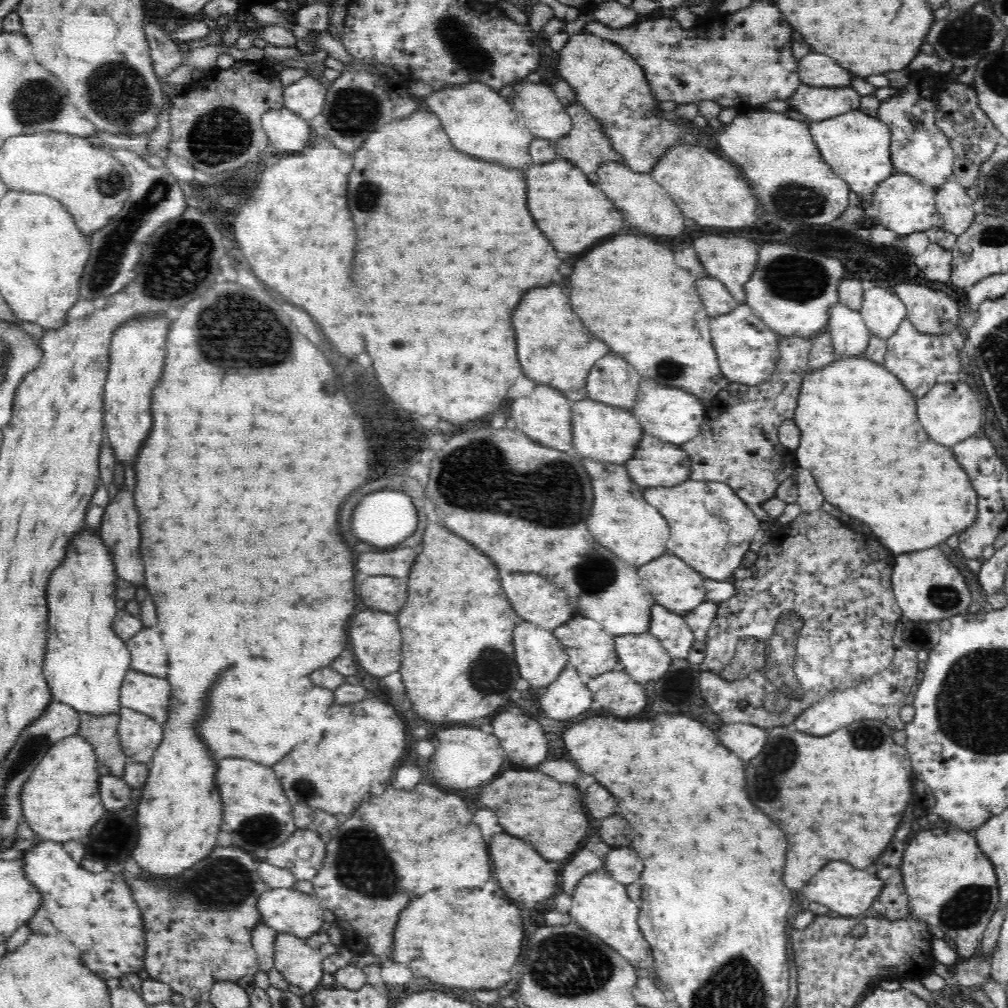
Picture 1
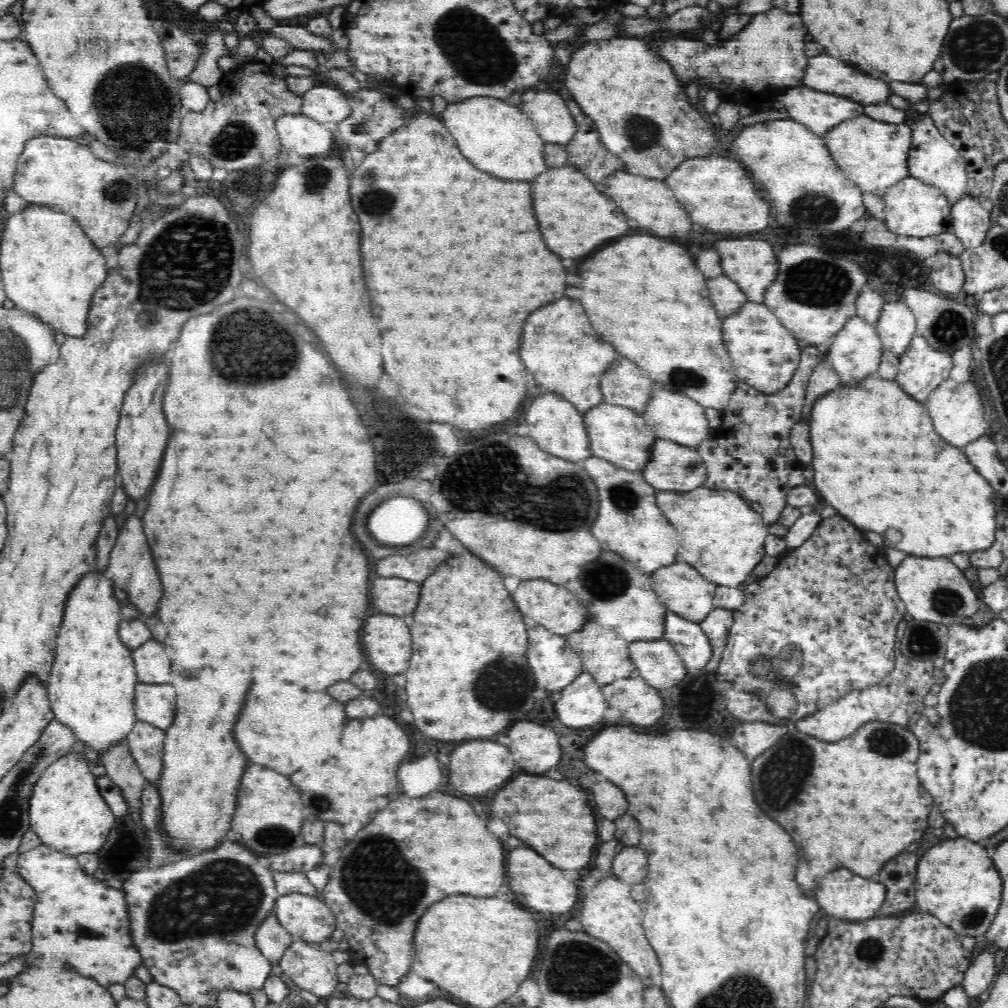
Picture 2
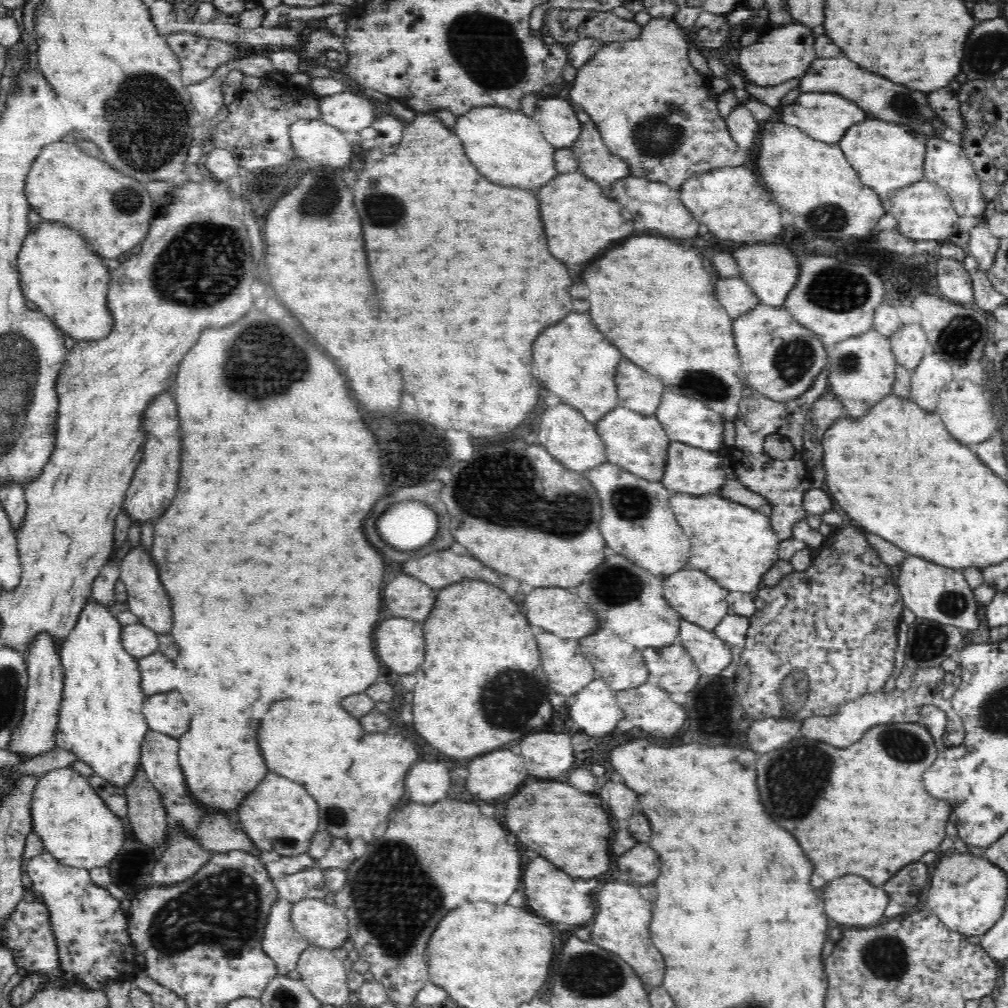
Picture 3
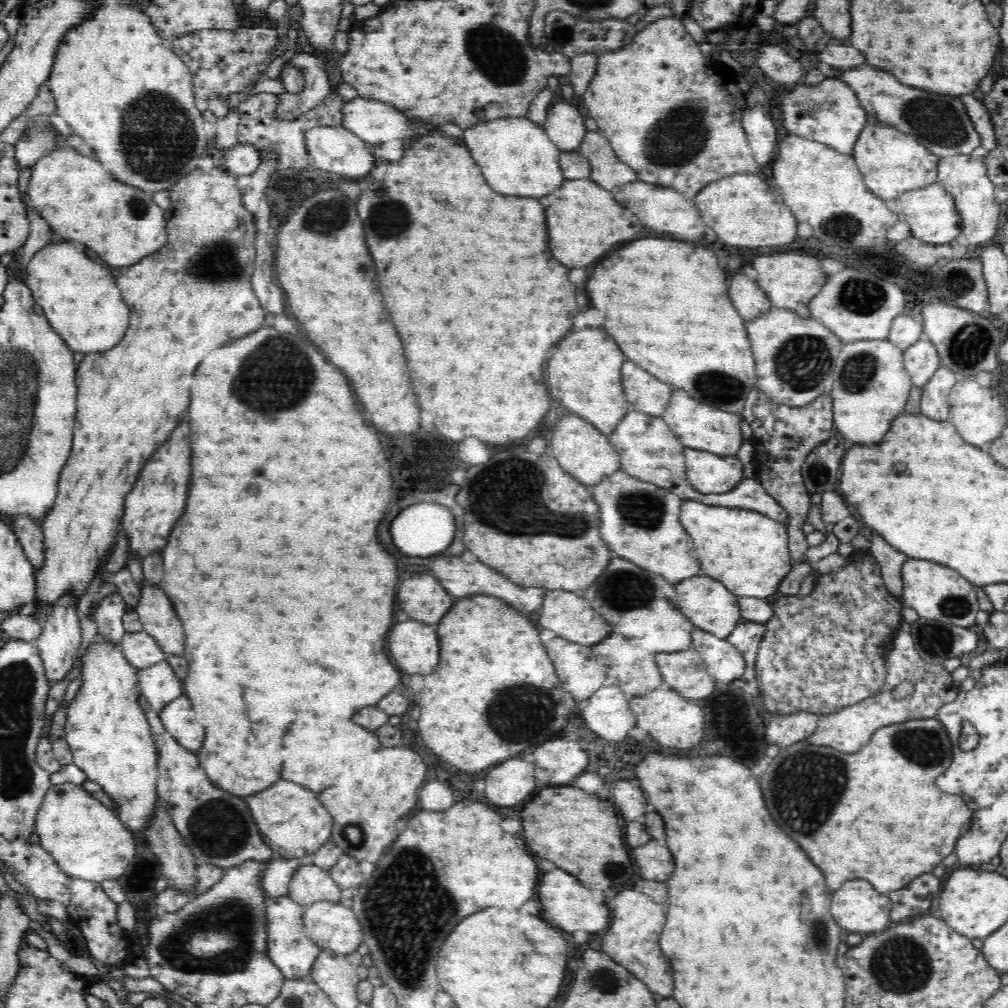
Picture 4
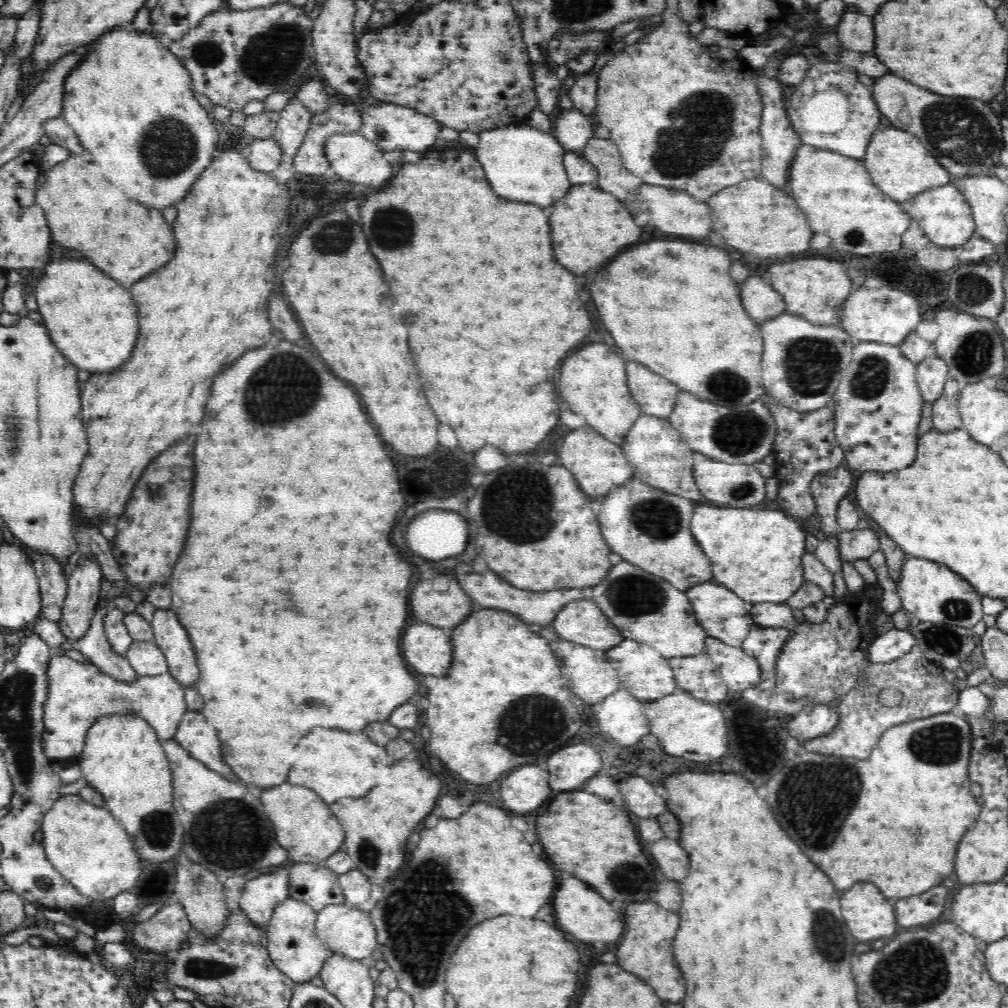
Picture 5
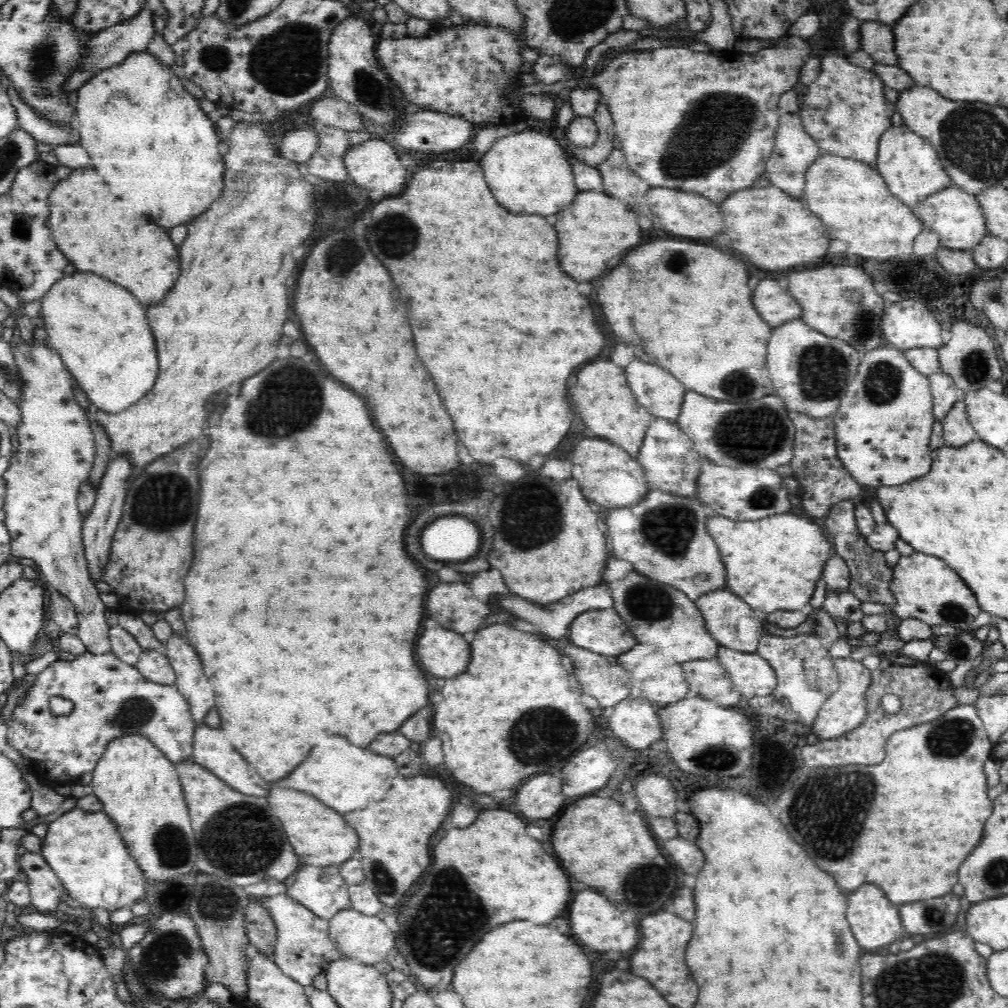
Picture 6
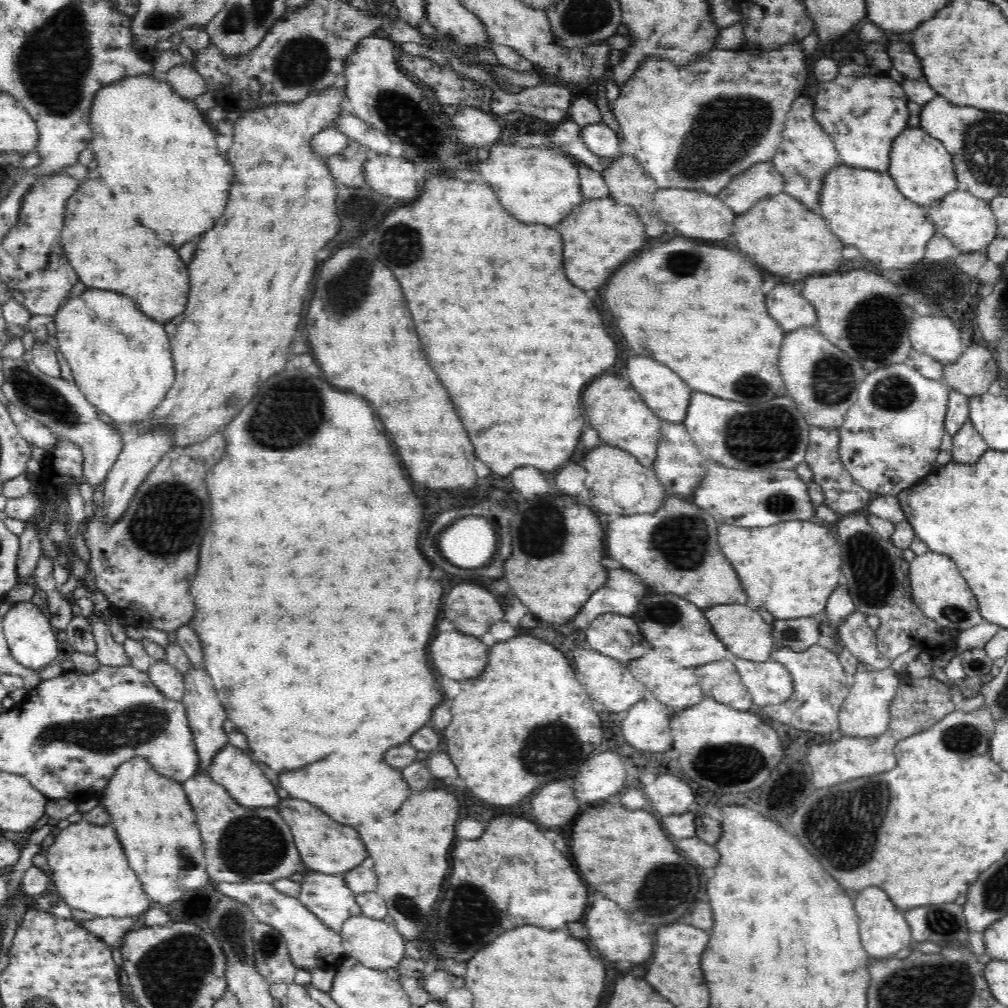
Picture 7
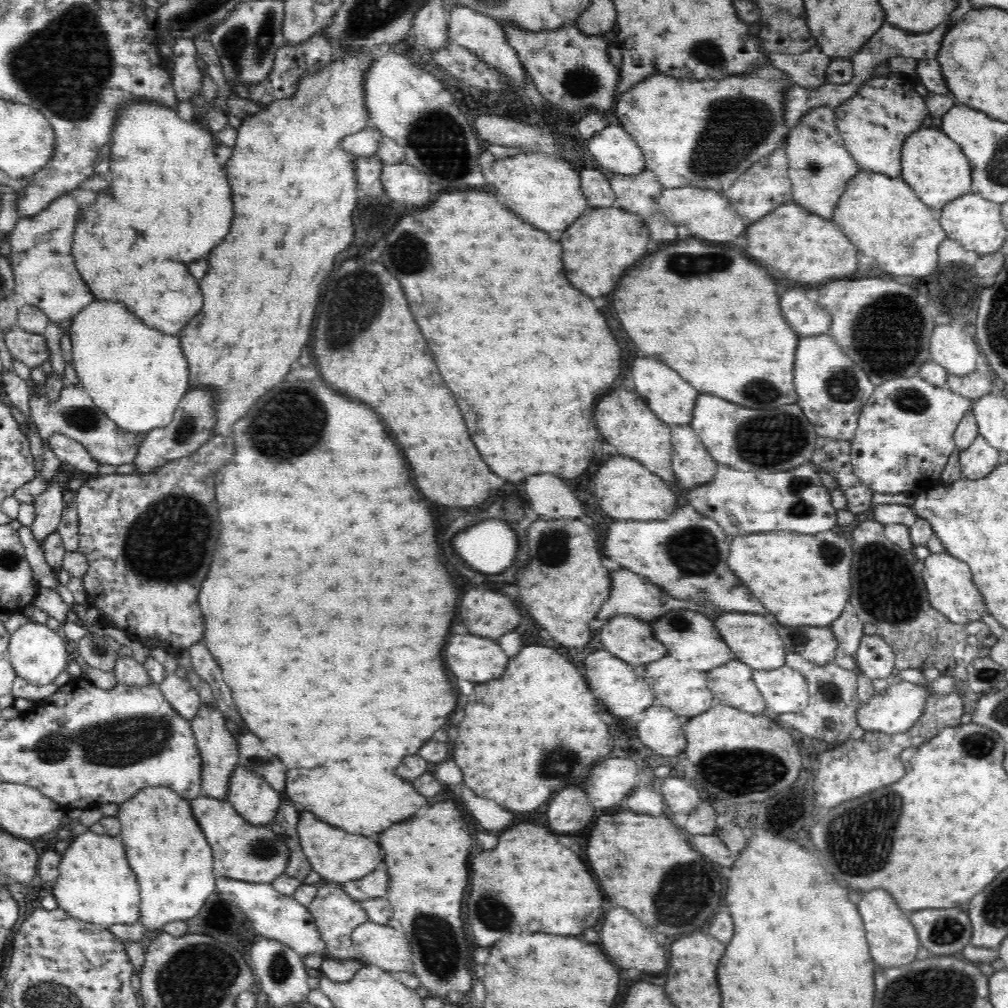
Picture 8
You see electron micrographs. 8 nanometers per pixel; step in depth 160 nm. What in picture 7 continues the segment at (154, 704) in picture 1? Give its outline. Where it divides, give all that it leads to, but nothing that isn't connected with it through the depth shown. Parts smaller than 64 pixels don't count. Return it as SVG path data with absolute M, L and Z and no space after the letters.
M222 745L211 756L211 760L207 764L207 773L218 784L222 785L238 804L250 808L270 808L277 807L279 804L280 797L276 793L276 788L269 779L266 779L260 765L256 764L250 755L234 747L234 745Z

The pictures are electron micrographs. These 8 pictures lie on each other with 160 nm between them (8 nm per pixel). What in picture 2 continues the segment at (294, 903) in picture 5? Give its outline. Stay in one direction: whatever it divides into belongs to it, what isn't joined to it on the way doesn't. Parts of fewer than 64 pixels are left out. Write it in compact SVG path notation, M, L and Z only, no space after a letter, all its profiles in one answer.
M273 912L262 921L262 924L258 925L255 932L255 943L270 961L272 975L281 976L282 969L279 966L279 960L293 940L294 937L290 935L290 932L279 926L278 919L275 918Z

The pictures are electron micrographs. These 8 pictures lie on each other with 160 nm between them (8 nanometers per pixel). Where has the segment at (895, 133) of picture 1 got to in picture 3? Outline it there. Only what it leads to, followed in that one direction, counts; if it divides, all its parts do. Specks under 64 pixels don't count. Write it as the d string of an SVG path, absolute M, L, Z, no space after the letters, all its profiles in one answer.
M928 138L926 142L926 153L923 155L923 177L925 181L936 184L944 189L953 204L958 216L968 218L987 217L987 201L980 191L980 178L976 176L972 161L962 154L962 148L938 138Z

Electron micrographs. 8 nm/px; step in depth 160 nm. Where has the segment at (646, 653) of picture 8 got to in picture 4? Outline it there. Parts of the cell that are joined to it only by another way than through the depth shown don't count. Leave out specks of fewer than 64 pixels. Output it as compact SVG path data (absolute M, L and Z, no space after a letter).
M548 591L544 593L542 606L539 608L540 625L556 633L557 637L570 642L592 647L610 636L611 627L598 611L584 598L567 591Z

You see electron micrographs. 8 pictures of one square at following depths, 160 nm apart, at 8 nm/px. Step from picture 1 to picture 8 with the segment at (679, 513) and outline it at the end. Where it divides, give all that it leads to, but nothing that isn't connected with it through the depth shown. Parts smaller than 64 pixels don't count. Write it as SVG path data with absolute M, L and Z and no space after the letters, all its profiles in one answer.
M792 529L740 533L730 540L727 563L730 570L743 582L750 593L771 612L784 627L832 627L849 608L851 596L851 548L846 535L828 532L798 533Z

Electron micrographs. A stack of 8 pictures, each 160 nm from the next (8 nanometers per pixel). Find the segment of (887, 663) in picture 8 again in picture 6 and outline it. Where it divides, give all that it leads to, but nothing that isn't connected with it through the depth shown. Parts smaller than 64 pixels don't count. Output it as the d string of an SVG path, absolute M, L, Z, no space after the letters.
M826 590L824 608L832 619L840 619L840 624L861 622L864 612L861 610L861 601L849 591Z

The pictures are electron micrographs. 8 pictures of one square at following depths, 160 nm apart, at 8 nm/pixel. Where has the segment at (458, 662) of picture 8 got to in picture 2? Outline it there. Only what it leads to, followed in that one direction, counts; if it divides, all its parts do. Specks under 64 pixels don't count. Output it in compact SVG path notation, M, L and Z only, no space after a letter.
M370 616L362 628L366 658L386 674L406 672L410 660L410 632L398 616Z

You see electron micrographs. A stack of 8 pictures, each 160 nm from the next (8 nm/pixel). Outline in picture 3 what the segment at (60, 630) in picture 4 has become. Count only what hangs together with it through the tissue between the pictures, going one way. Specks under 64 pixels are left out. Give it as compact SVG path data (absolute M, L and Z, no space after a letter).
M41 635L36 638L30 655L27 657L28 684L24 692L24 716L20 725L13 731L11 742L6 751L16 753L24 760L50 752L56 748L59 701L62 700L62 667L60 667L61 647L55 646L50 637Z

